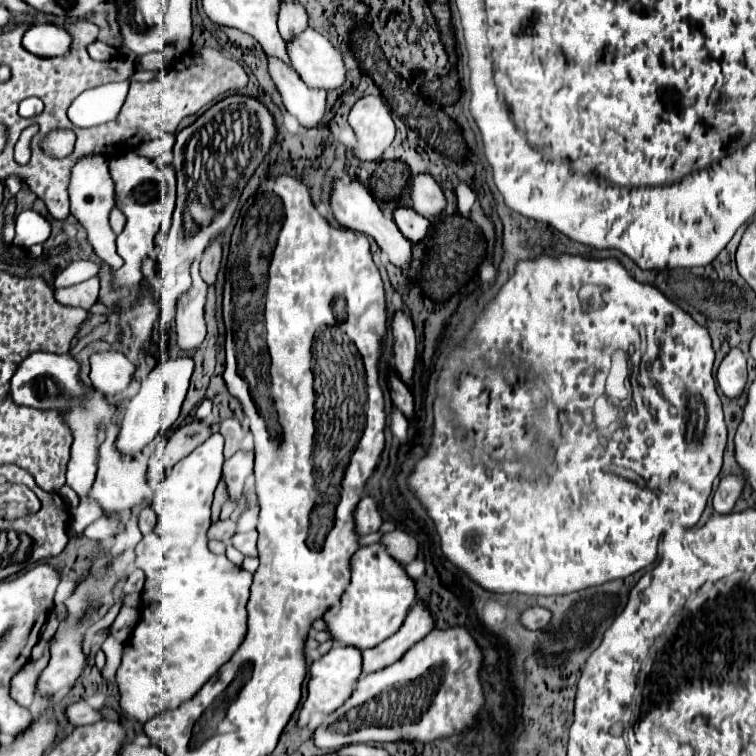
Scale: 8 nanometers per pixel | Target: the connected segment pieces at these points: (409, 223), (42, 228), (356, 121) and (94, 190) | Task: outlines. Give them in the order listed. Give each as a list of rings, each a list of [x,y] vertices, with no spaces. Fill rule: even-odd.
[[[398,206],[392,212],[392,218],[396,222],[396,226],[402,230],[402,234],[412,240],[412,242],[420,242],[422,238],[426,238],[426,232],[430,228],[430,222],[420,216],[418,212],[414,212],[412,208],[406,206]]]
[[[22,210],[16,216],[16,238],[14,246],[28,250],[32,244],[42,244],[51,234],[49,221],[38,212]]]
[[[382,96],[360,98],[348,114],[348,124],[356,134],[352,152],[360,162],[378,160],[396,134],[392,112]]]
[[[88,154],[82,160],[76,160],[70,170],[70,186],[68,186],[68,196],[70,196],[70,212],[78,218],[78,222],[88,230],[88,238],[94,244],[94,250],[98,256],[110,266],[110,268],[120,268],[122,260],[118,254],[114,254],[114,246],[110,248],[110,224],[108,224],[108,214],[114,208],[114,182],[110,182],[108,174],[108,162],[102,154]]]

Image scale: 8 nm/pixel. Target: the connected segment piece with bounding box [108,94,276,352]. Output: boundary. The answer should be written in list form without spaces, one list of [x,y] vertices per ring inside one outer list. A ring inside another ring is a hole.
[[[232,94],[222,102],[216,102],[206,110],[194,124],[176,134],[174,160],[176,168],[176,208],[172,216],[172,228],[166,234],[166,242],[158,252],[156,278],[150,284],[150,290],[124,314],[112,314],[110,324],[124,320],[130,326],[126,334],[126,344],[136,352],[136,344],[152,342],[152,332],[162,316],[162,340],[168,340],[168,324],[174,320],[178,298],[190,288],[190,262],[194,256],[200,256],[202,250],[216,238],[232,220],[234,210],[238,208],[240,192],[246,186],[246,180],[252,176],[258,166],[258,156],[254,154],[254,140],[260,136],[258,126],[262,126],[262,158],[270,150],[276,138],[276,126],[272,114],[254,102],[254,98]],[[250,160],[250,162],[248,162]],[[248,164],[248,166],[246,166]],[[246,168],[246,176],[244,176]]]

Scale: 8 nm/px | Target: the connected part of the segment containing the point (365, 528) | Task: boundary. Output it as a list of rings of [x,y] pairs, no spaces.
[[[362,496],[362,500],[358,502],[356,510],[354,510],[354,522],[356,522],[356,532],[366,536],[366,534],[372,534],[376,532],[380,526],[382,526],[382,516],[378,512],[378,504],[374,498],[370,496]]]

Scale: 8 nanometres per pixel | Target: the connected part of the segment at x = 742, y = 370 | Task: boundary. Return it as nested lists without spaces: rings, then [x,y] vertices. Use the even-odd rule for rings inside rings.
[[[732,348],[724,360],[720,362],[718,366],[718,372],[716,372],[716,378],[718,378],[718,384],[722,388],[722,392],[728,396],[728,398],[736,398],[744,392],[744,386],[746,386],[746,356],[742,354],[740,348]]]

